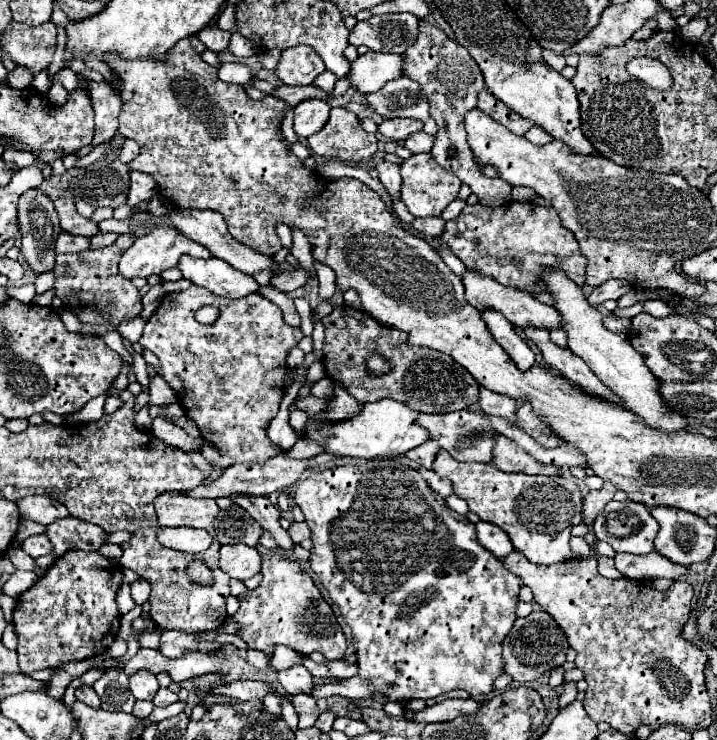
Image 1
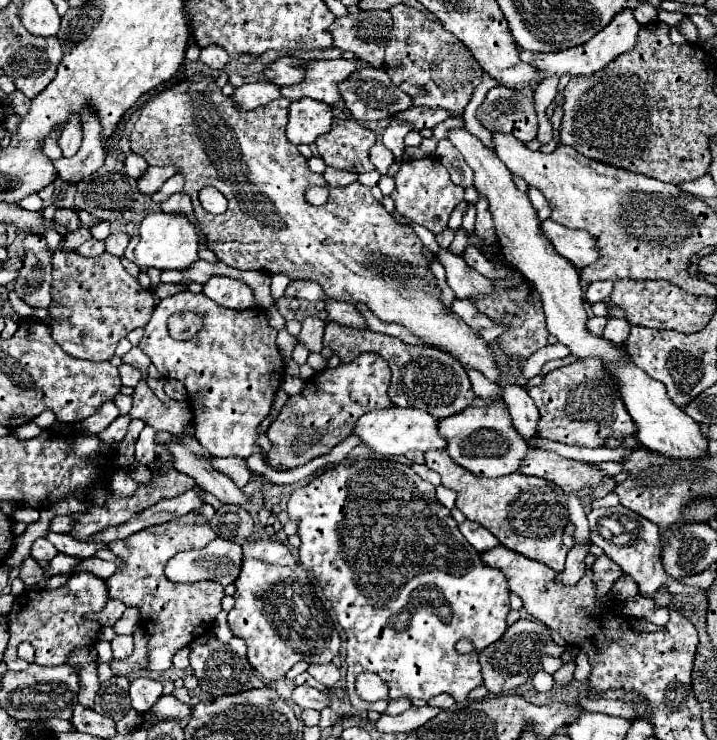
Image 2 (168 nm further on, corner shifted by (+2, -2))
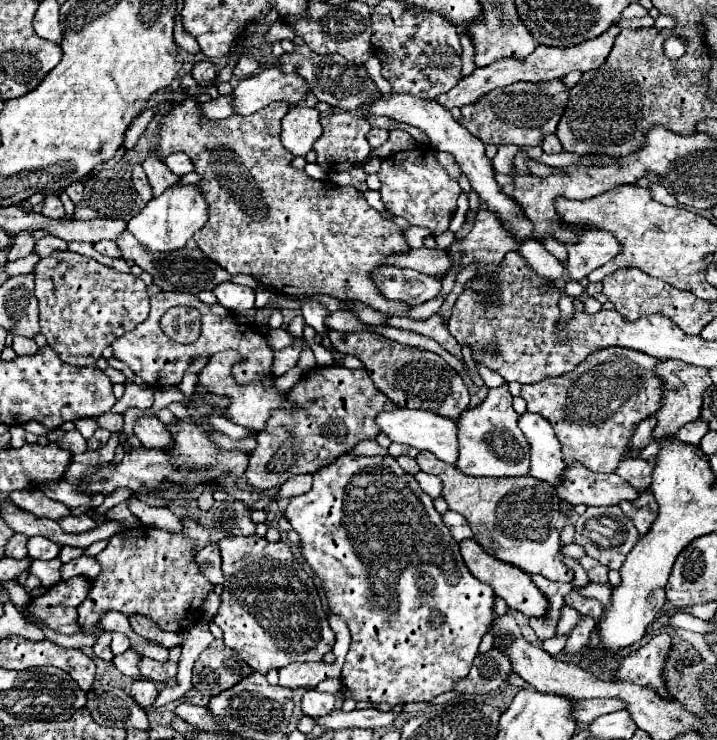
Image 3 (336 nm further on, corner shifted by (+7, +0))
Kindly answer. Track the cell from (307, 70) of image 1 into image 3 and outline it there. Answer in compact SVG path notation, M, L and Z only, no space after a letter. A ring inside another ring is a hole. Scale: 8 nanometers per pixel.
M242 55L240 61L236 63L234 67L234 75L240 77L240 79L246 79L246 77L252 77L260 71L260 63L254 59L254 57L248 57L248 55Z

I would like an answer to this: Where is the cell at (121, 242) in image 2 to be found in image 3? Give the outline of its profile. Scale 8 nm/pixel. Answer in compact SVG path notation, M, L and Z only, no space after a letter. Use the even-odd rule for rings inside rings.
M124 231L120 233L120 237L116 239L116 245L118 249L122 251L122 257L124 259L130 259L134 261L140 269L148 271L150 275L154 275L154 281L160 289L164 291L188 291L188 293L198 293L198 291L212 291L220 281L234 281L234 283L242 283L242 285L248 285L252 289L258 287L258 281L250 275L228 275L220 265L216 265L214 261L210 261L202 251L198 249L178 249L176 253L148 253L132 233Z

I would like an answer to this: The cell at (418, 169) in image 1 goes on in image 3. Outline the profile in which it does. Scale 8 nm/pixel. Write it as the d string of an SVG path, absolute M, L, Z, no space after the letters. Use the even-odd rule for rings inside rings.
M420 145L408 151L394 153L382 161L378 177L382 181L380 195L390 213L406 219L410 225L420 225L432 231L432 235L448 229L450 217L456 209L456 199L462 193L458 181L450 179L448 173L438 165L434 149Z

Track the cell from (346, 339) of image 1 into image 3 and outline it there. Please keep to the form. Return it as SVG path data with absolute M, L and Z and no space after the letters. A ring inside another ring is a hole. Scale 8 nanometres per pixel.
M328 331L328 337L336 351L358 357L364 363L364 367L372 373L374 385L398 407L426 409L442 417L456 419L470 403L470 395L462 377L440 355L432 351L400 345L374 331L358 331L348 335L342 335L338 331Z

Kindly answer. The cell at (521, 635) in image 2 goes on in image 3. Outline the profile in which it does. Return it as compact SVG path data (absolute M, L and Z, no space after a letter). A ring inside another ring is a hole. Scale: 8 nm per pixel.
M492 647L488 653L478 653L470 673L464 681L456 683L456 691L484 695L496 691L502 683L506 683L508 675L512 675L512 663L506 653Z

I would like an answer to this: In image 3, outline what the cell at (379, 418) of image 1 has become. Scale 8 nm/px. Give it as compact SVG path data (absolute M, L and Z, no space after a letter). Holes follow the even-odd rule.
M396 409L384 411L376 415L376 425L384 435L390 437L392 443L402 443L408 447L416 447L418 451L430 451L444 463L454 465L458 457L458 441L456 441L456 427L452 419L438 417L436 413L428 413L424 409Z

